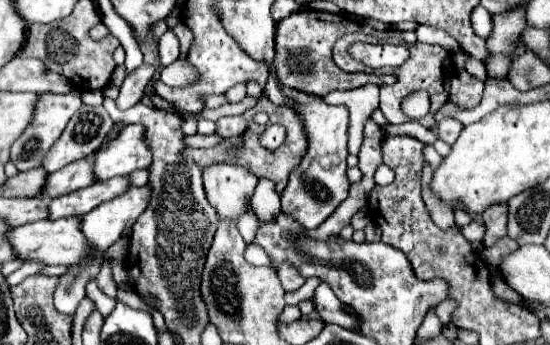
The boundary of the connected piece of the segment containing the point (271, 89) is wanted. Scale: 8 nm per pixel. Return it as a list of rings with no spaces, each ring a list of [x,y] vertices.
[[[269,72],[269,80],[267,80],[267,84],[265,84],[265,88],[263,88],[263,94],[275,104],[275,106],[289,106],[289,108],[297,108],[299,104],[295,104],[293,100],[287,100],[283,94],[281,94],[281,90],[279,90],[279,84],[277,84],[277,80],[275,80],[275,75],[273,72]]]

